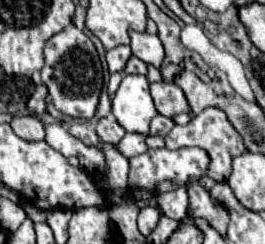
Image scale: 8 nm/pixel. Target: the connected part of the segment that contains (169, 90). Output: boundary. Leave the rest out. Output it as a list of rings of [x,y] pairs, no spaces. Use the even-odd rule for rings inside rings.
[[[150,83],[150,93],[156,105],[156,111],[164,117],[172,117],[176,113],[190,113],[188,101],[182,93],[182,89],[174,83]]]

